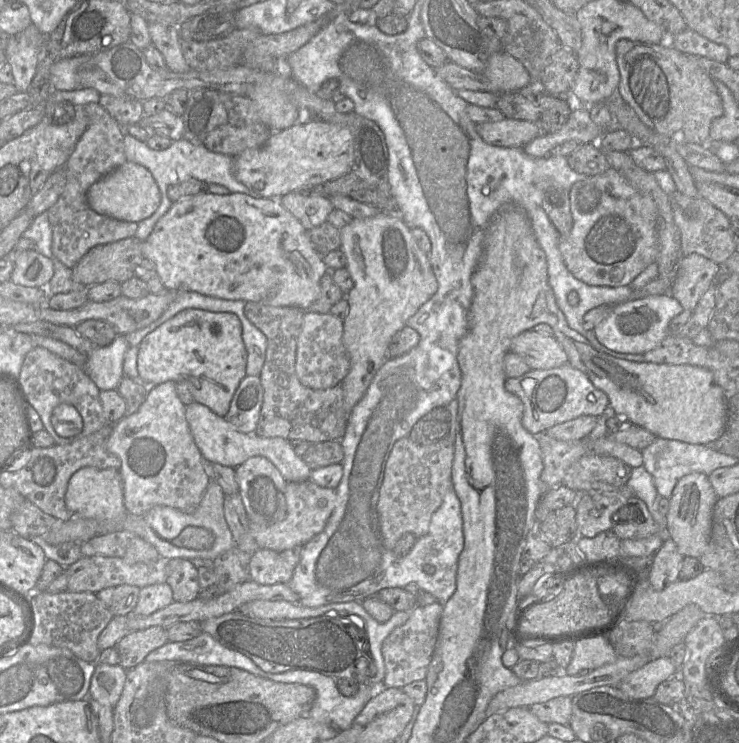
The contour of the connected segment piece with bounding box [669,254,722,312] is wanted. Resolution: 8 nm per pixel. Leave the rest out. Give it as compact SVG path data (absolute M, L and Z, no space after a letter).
M691 254L680 261L669 294L684 310L693 312L703 294L715 283L721 265L704 256Z

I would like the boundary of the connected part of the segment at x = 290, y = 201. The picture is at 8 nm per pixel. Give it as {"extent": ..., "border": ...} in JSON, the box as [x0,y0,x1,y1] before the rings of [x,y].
{"extent":[279,192,335,231],"border":[[[291,192],[279,200],[308,231],[327,222],[328,215],[335,209],[330,198],[324,195]]]}

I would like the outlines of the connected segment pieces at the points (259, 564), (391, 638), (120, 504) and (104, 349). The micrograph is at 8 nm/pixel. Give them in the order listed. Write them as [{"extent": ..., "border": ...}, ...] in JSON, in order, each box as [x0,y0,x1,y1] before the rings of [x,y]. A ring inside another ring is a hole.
[{"extent":[249,549,295,585],"border":[[[259,549],[252,555],[249,564],[249,579],[262,585],[288,584],[295,569],[279,552],[269,549]]]},{"extent":[381,602,443,688],"border":[[[435,602],[416,607],[405,624],[395,628],[383,641],[386,675],[381,687],[402,688],[414,681],[426,679],[429,664],[438,639],[439,624],[443,606]]]},{"extent":[65,467,129,519],"border":[[[83,467],[70,479],[65,495],[67,508],[75,515],[91,519],[124,519],[129,513],[124,504],[120,470]]]},{"extent":[81,335,128,391],"border":[[[118,335],[107,346],[95,346],[81,368],[100,391],[117,390],[124,377],[123,363],[128,349],[126,337]]]}]

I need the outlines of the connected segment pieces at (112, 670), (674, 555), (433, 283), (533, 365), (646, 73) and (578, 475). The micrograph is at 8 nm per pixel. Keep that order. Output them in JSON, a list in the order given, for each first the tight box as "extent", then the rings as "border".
[{"extent":[88,663,127,708],"border":[[[97,663],[88,695],[91,699],[114,708],[121,697],[126,678],[127,670],[121,665]]]},{"extent":[647,538,683,591],"border":[[[671,538],[663,541],[660,549],[654,554],[652,565],[647,573],[648,585],[659,591],[678,580],[683,558]]]},{"extent":[340,212,438,414],"border":[[[385,212],[371,218],[353,218],[340,230],[341,250],[347,259],[346,268],[354,286],[347,294],[349,312],[344,320],[342,341],[350,358],[350,370],[340,385],[343,390],[346,412],[351,414],[354,406],[365,395],[374,376],[390,359],[388,347],[395,334],[406,326],[407,320],[433,295],[438,282],[432,270],[428,254],[423,252],[411,234],[410,227],[399,216]]]},{"extent":[510,330,568,370],"border":[[[527,330],[511,342],[510,352],[520,355],[531,370],[547,370],[568,364],[568,357],[554,336]]]},{"extent":[615,39,723,146],"border":[[[621,39],[615,47],[620,73],[617,93],[655,133],[702,146],[710,140],[712,122],[723,115],[713,79],[686,54],[671,46]]]},{"extent":[562,454,632,493],"border":[[[587,454],[566,471],[562,485],[578,493],[587,493],[594,482],[607,482],[617,487],[625,486],[632,468],[623,461],[598,454]]]}]

